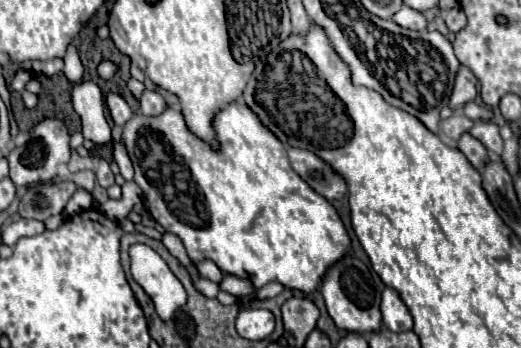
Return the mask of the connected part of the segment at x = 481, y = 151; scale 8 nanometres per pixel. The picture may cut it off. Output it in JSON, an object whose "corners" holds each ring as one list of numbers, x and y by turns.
{"corners":[[470,133,460,135,460,139,458,139,458,149,466,155,466,159,468,159,476,169,480,169,480,167,488,161,488,153,486,153,484,145,482,145,478,139,474,139]]}

